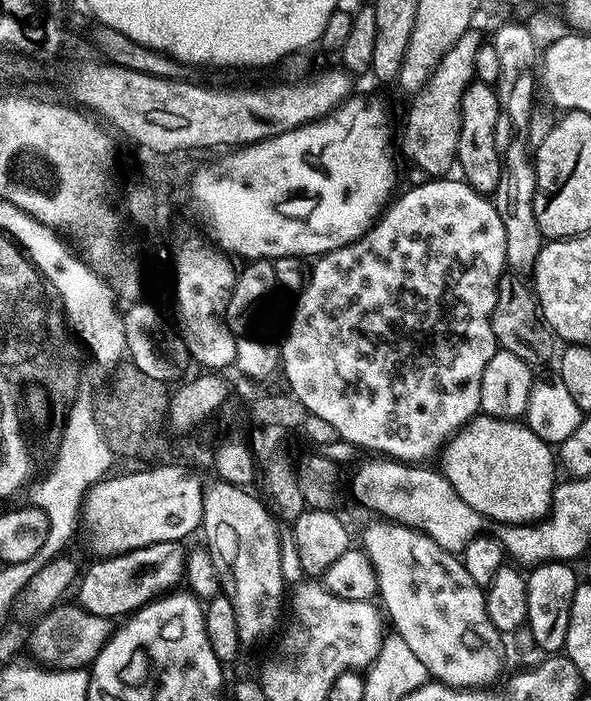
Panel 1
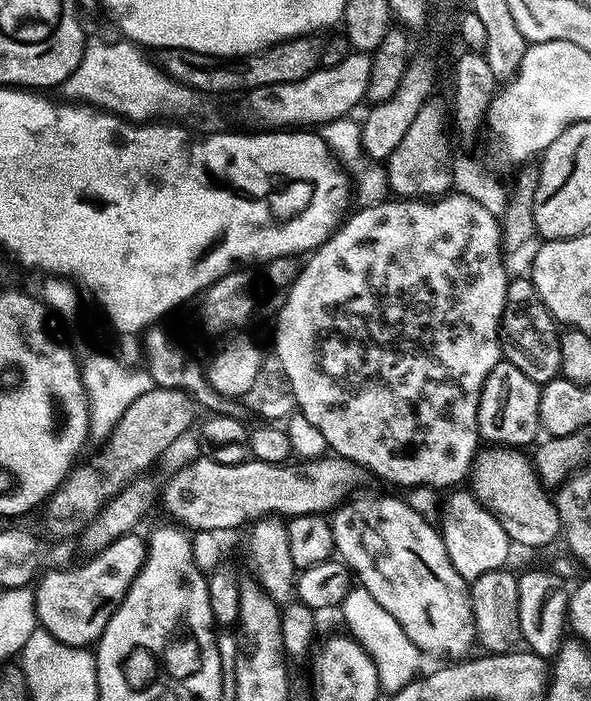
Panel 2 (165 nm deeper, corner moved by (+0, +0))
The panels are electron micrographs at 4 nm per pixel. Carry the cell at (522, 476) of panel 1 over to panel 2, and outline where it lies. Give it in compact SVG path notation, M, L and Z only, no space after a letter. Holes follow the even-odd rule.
M488 446L477 451L476 463L470 473L470 491L488 511L494 513L498 522L502 522L502 530L506 530L513 545L544 548L555 536L557 539L561 535L560 519L555 499L541 484L531 459L524 454L502 446Z

